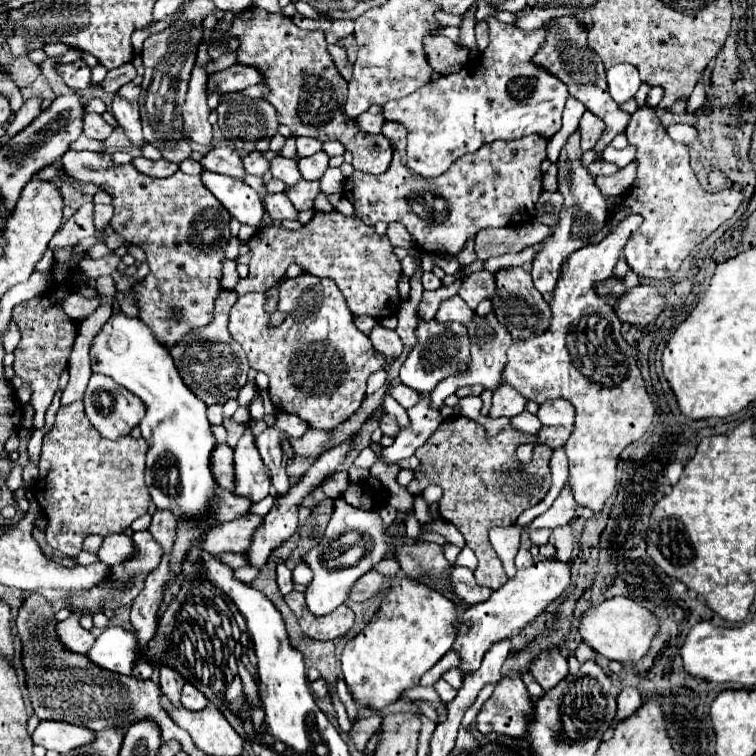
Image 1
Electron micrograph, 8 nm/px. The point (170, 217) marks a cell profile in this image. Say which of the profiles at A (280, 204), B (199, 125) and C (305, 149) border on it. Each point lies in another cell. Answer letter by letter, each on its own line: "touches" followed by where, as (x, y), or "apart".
A: apart
B: apart
C: apart

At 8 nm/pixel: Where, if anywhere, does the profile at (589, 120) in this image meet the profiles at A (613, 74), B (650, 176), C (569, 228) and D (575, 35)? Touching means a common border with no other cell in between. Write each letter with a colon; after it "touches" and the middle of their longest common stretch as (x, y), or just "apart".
A: apart
B: apart
C: touches (579, 141)
D: touches (603, 125)

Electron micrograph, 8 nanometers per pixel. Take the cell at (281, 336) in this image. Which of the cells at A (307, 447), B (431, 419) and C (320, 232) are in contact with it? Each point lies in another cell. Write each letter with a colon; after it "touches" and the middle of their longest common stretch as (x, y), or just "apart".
A: touches (319, 429)
B: apart
C: touches (336, 285)

